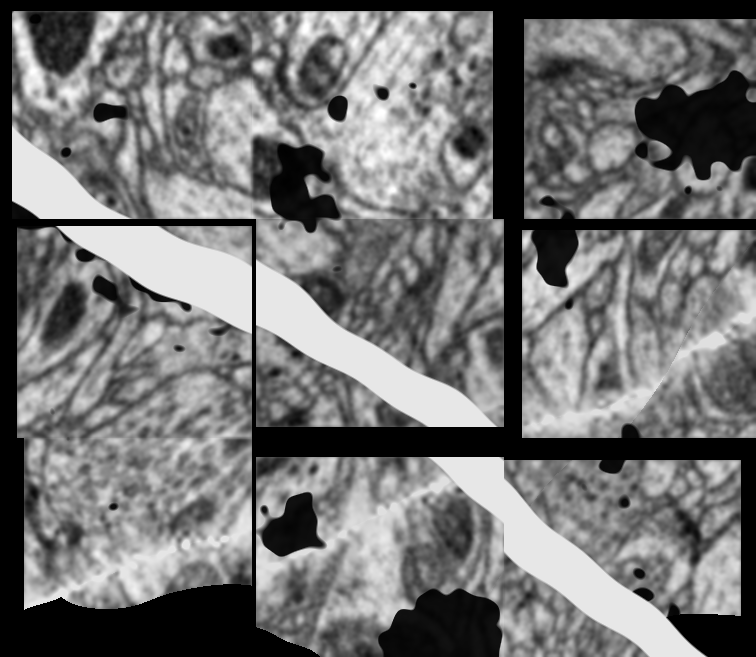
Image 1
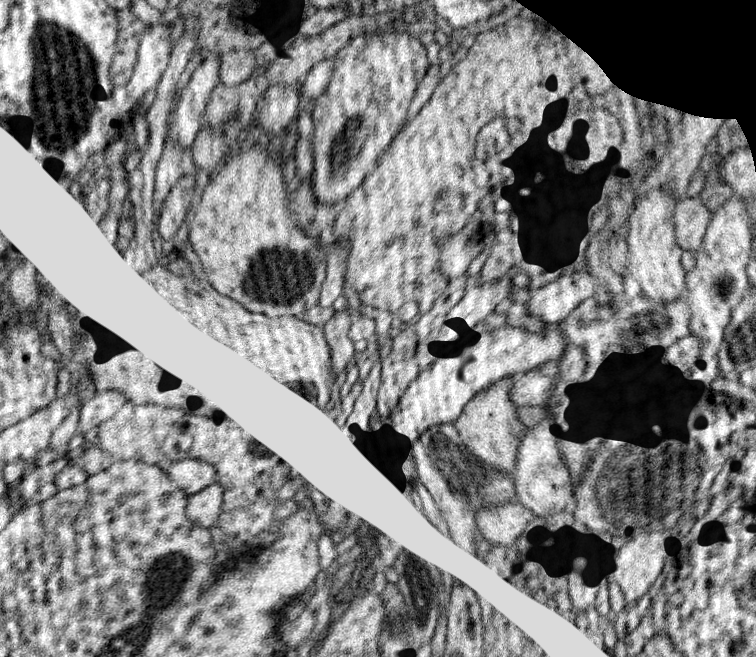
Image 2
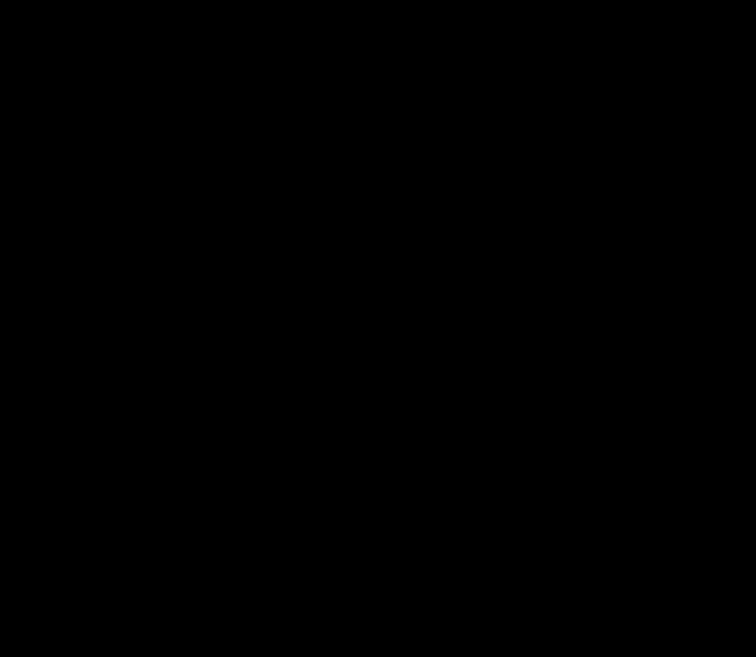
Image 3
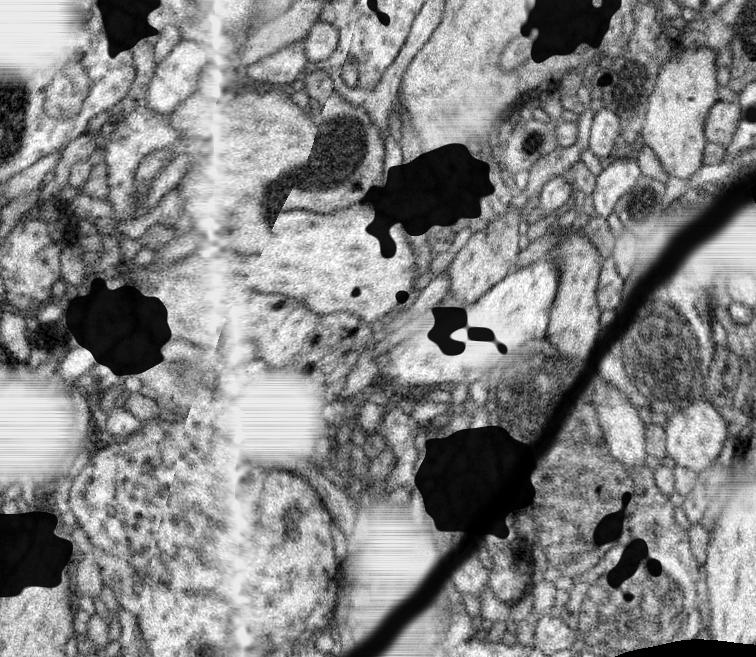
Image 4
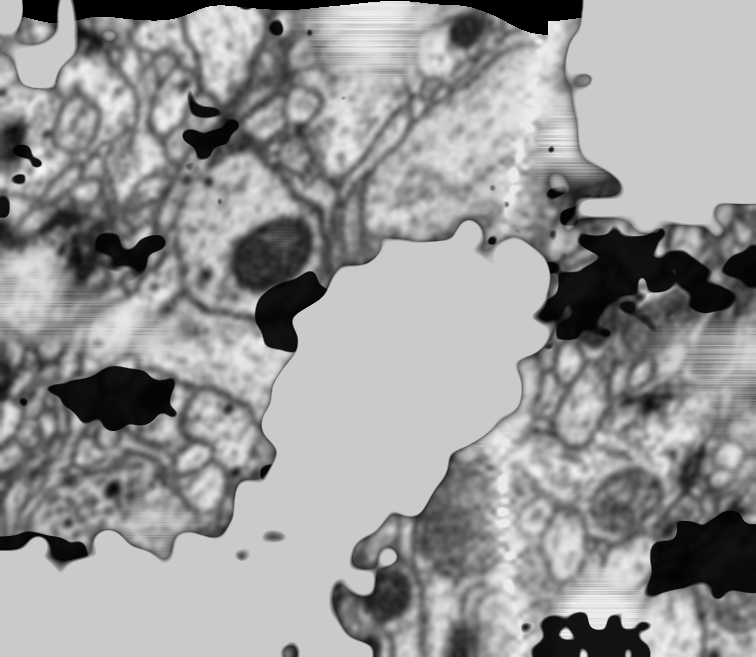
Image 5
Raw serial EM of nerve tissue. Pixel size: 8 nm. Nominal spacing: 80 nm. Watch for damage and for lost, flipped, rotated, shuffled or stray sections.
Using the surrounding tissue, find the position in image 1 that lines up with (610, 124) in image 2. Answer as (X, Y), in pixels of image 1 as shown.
(670, 44)

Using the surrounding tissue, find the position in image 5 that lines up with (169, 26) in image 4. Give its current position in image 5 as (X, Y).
(167, 61)

